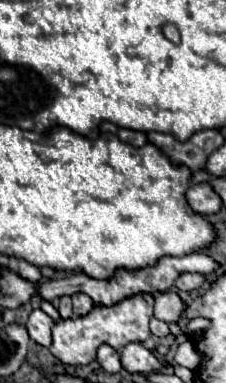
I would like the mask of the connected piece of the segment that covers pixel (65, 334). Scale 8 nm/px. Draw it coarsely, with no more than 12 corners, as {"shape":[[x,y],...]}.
{"shape":[[138,293],[52,329],[52,355],[88,365],[102,343],[150,337],[154,297]]}

